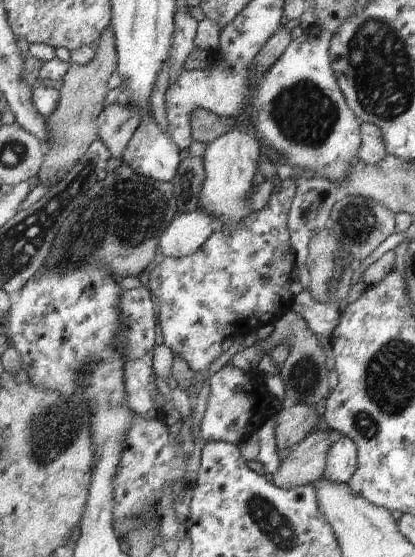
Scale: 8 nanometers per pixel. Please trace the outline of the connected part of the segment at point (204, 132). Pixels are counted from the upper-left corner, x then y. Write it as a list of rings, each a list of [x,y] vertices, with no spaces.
[[[197,108],[191,116],[192,141],[209,145],[215,138],[223,136],[235,128],[239,128],[239,120],[235,117],[217,116],[203,108]]]

